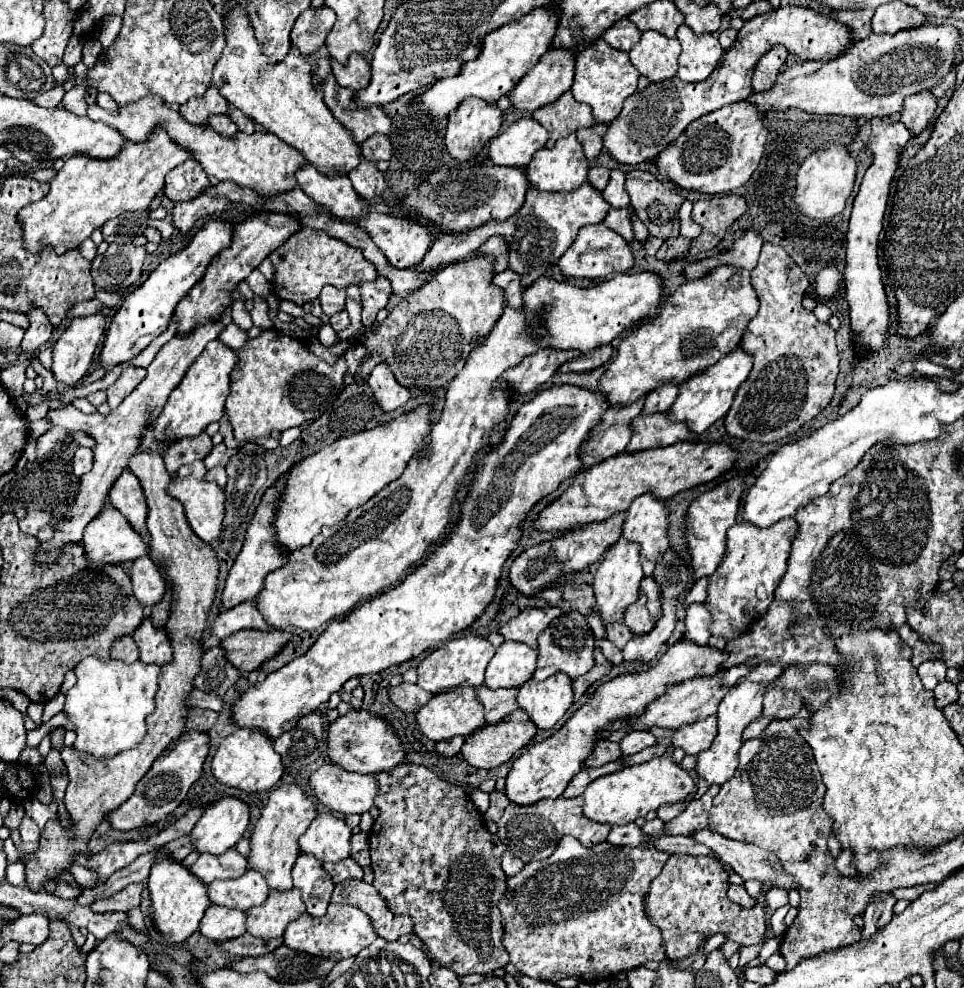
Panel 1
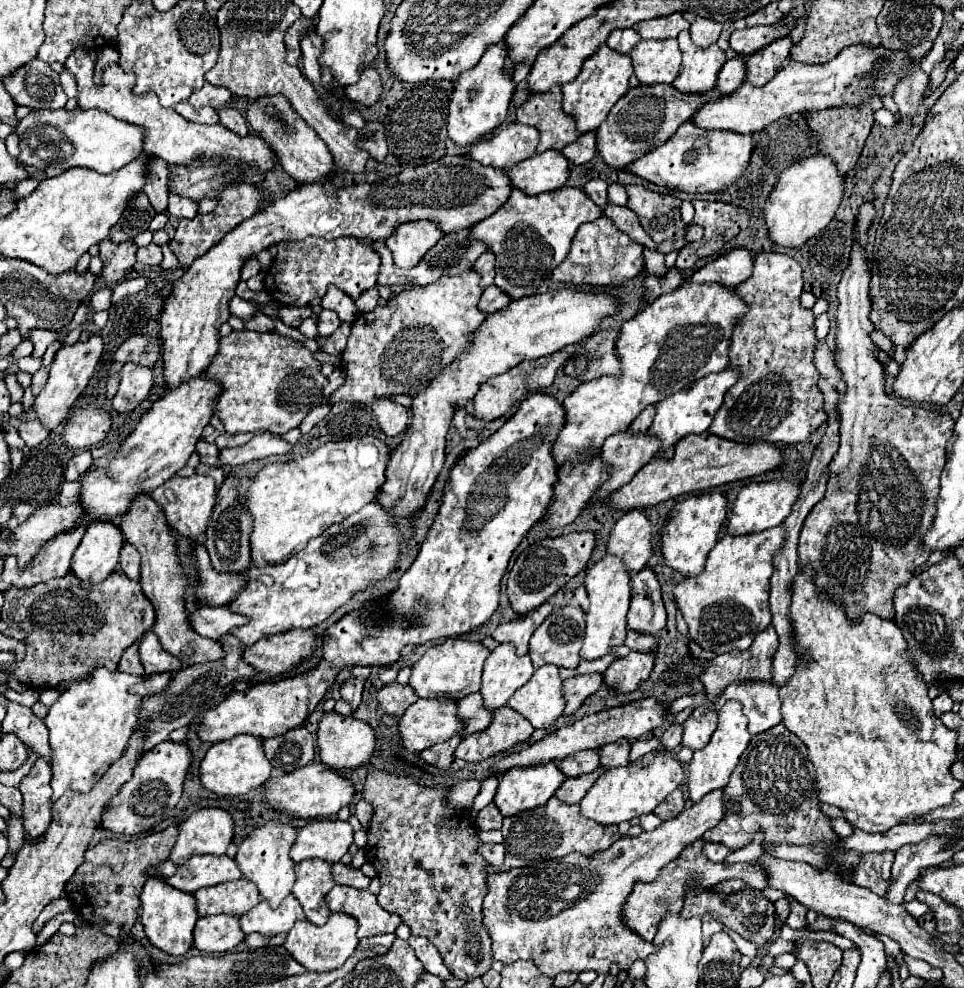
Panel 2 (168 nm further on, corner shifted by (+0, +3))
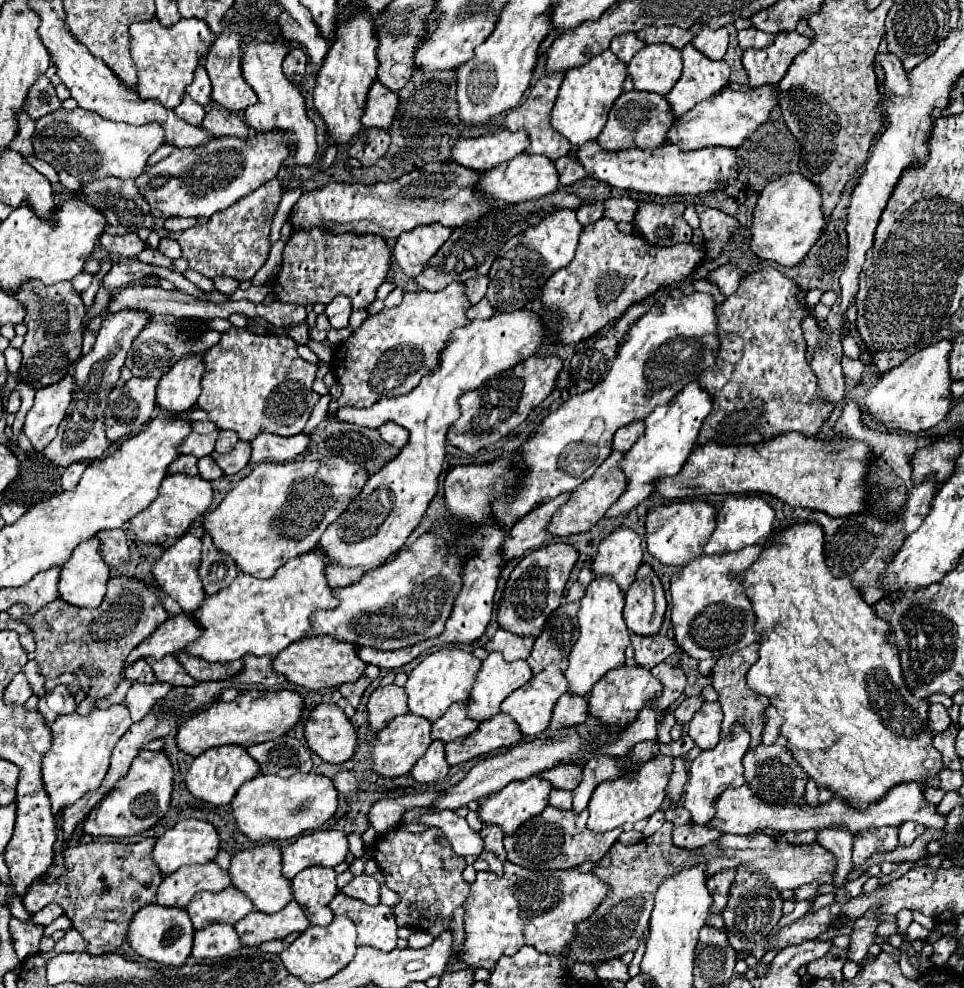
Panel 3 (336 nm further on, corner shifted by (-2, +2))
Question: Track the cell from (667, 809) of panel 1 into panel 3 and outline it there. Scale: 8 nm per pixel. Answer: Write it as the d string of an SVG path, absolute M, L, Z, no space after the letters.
M676 757L674 759L674 775L670 777L670 783L666 787L666 795L670 797L672 807L678 807L678 803L682 799L682 793L684 793L686 781L688 781L688 775L686 775L686 767L684 767L684 759Z

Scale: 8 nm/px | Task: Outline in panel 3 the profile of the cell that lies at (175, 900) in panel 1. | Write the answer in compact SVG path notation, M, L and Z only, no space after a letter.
M150 903L150 905L144 905L134 915L134 919L130 923L130 931L128 931L128 941L138 955L158 961L162 965L180 967L186 961L186 957L190 955L192 935L194 935L194 927L192 927L192 921L186 913L186 909L162 907L158 903Z

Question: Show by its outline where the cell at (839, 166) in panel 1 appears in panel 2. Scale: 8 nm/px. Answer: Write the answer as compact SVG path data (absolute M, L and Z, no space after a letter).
M816 154L786 168L778 176L778 182L762 210L768 228L768 238L784 248L802 248L834 218L844 196L842 184L844 178L838 174L836 164L828 156Z

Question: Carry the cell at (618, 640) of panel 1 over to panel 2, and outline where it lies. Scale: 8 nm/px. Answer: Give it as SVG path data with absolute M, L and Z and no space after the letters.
M628 630L626 646L634 652L658 652L658 638L652 634L640 634L640 632Z

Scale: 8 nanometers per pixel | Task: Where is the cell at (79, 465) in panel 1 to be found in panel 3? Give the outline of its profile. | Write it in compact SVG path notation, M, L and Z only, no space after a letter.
M74 463L74 465L70 465L64 471L64 475L62 475L62 489L74 489L78 485L80 475L84 473L84 469L86 469L86 463Z

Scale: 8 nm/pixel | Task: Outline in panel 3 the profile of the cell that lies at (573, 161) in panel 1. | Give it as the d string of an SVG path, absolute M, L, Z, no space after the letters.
M516 155L514 159L510 159L508 163L502 163L490 171L484 173L482 181L476 185L480 191L486 191L488 195L492 195L494 199L502 199L508 203L522 203L528 199L536 199L542 195L550 195L558 189L560 185L560 177L558 177L558 169L554 167L554 163L550 159L546 159L546 155Z

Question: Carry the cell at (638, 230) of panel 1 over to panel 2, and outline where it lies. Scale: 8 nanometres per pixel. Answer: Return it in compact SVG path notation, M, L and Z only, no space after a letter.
M644 247L645 267L650 275L663 276L667 272L665 265L665 255L658 252L651 252Z

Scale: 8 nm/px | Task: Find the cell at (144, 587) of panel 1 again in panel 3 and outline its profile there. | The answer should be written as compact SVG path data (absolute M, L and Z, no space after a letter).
M110 529L110 531L100 531L96 537L102 541L102 557L110 567L126 565L130 561L130 547L126 533L122 529Z

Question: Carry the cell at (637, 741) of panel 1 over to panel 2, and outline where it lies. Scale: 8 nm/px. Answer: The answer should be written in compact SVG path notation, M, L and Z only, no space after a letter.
M616 740L608 746L602 746L598 750L600 754L600 768L616 768L616 766L626 766L628 764L628 754L630 754L630 742L628 740Z

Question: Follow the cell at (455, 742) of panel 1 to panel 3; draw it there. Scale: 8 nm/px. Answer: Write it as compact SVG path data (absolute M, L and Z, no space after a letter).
M434 741L428 747L426 755L412 767L410 775L420 783L432 783L432 781L444 779L448 769L450 769L450 765L448 765L448 761L444 757L444 743Z

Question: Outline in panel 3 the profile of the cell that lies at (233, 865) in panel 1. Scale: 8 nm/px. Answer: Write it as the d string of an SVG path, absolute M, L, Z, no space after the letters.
M216 861L206 865L184 865L176 873L164 877L158 887L158 901L166 907L186 907L200 891L218 893L230 887L230 875Z

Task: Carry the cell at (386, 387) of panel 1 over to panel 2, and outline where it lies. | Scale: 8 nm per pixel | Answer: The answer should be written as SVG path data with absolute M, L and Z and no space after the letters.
M376 398L372 402L372 410L376 414L380 430L386 436L394 438L394 436L400 436L406 430L408 408L404 408L400 404L394 404L390 398Z

